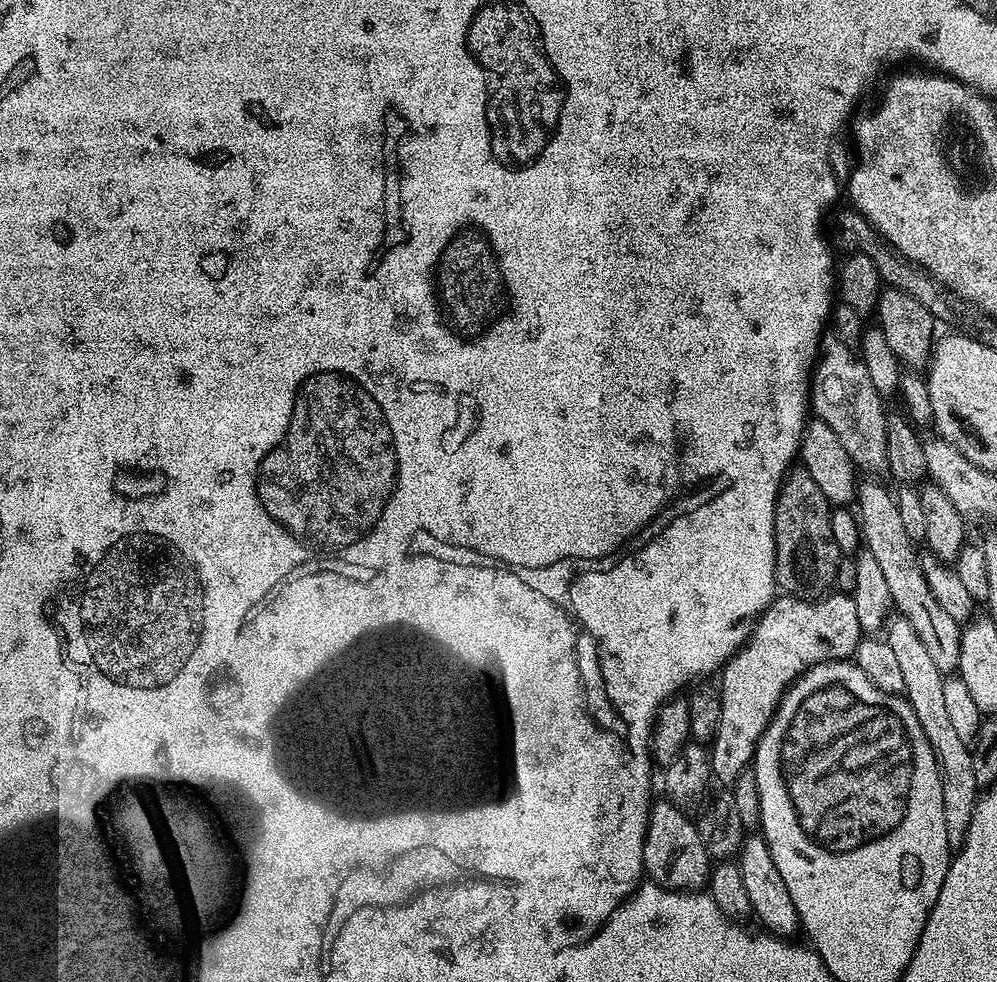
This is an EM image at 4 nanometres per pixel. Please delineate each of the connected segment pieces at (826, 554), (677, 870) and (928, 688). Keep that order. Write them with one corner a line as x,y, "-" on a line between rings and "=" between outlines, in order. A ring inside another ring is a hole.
789,471
780,486
774,510
776,587
781,593
797,598
819,598
835,585
842,555
831,534
832,511
828,499
808,472
=
667,798
657,799
648,809
648,830
642,846
644,876
651,883
663,884
674,892
700,890
707,885
714,867
702,842
697,821
685,809
=
896,614
889,619
886,639
902,670
903,695
912,705
914,714
918,714
918,722
922,722
922,730
926,730
926,738
934,750
937,762
940,763
942,806
946,810
946,838
949,849
959,849
968,833
972,812
976,809
978,789
974,782
974,766
969,745
962,738
958,738
946,711
946,701
942,695
945,673
940,672
938,666
934,666
926,646
922,646
922,638
914,634
914,626
910,626
906,617

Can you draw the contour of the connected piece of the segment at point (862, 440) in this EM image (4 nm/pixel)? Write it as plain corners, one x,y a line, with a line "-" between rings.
835,334
823,337
814,371
810,376
810,408
838,434
838,442
856,463
857,469
880,474
887,469
887,428
889,413
884,413
885,397
870,380
870,370
853,349
843,345

